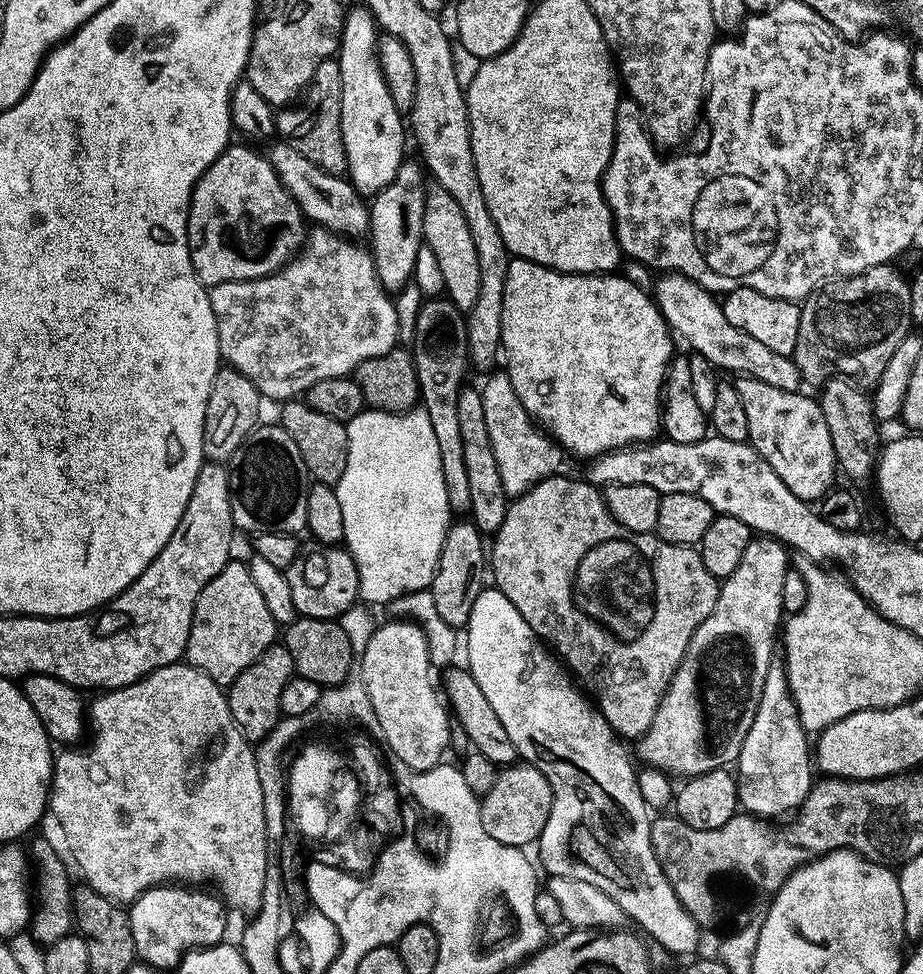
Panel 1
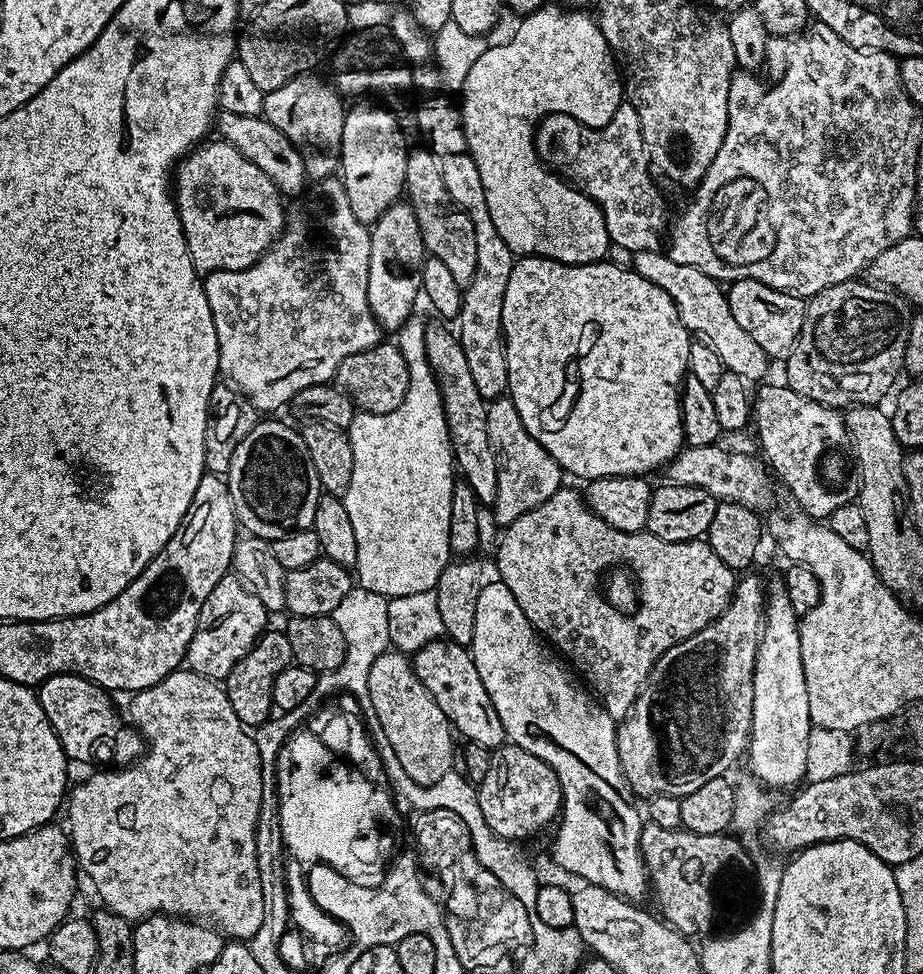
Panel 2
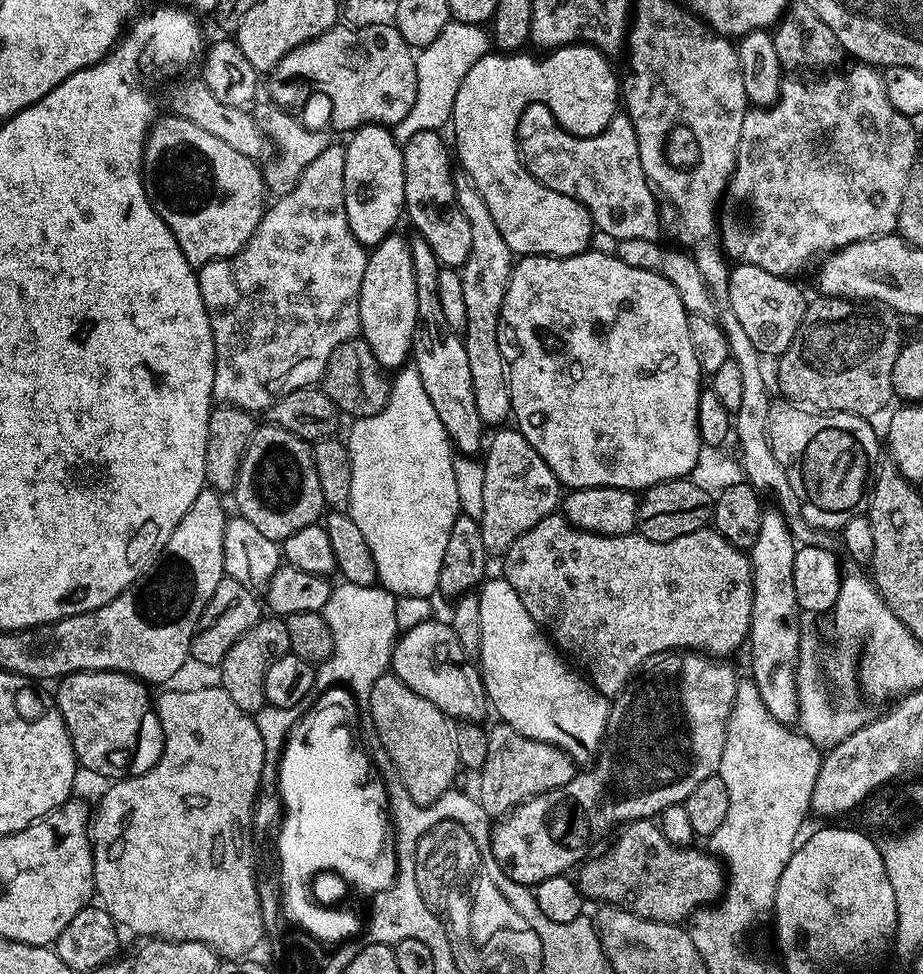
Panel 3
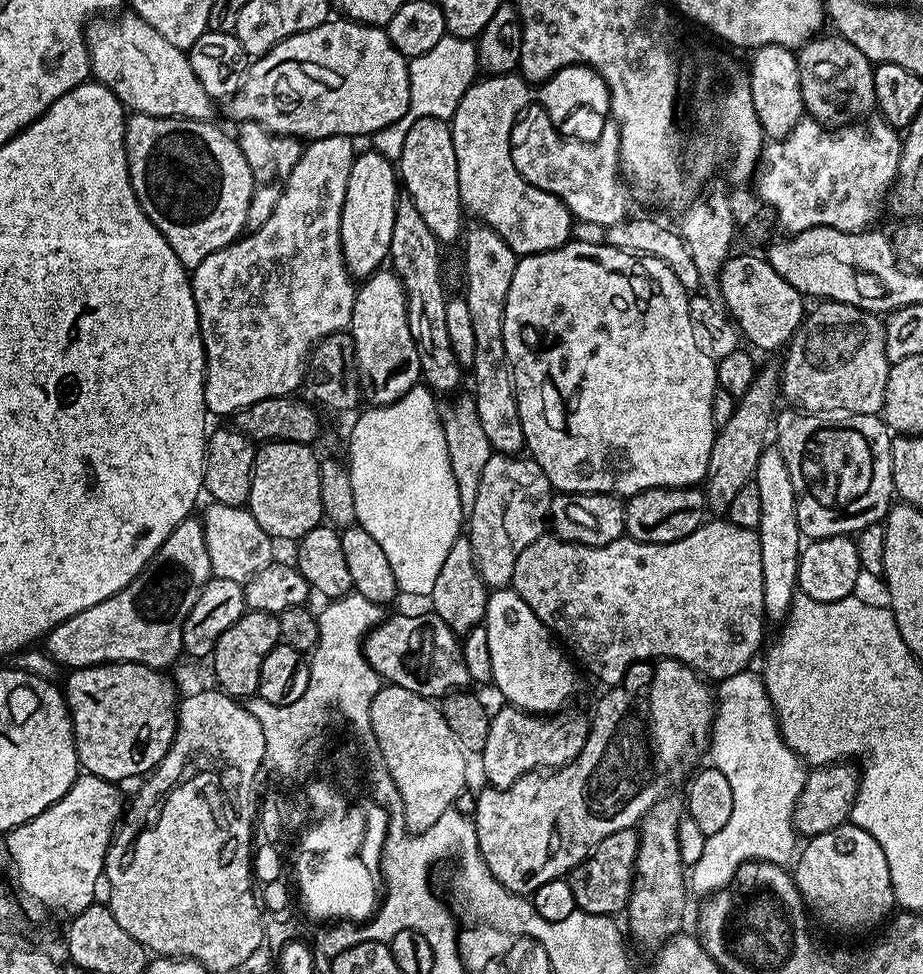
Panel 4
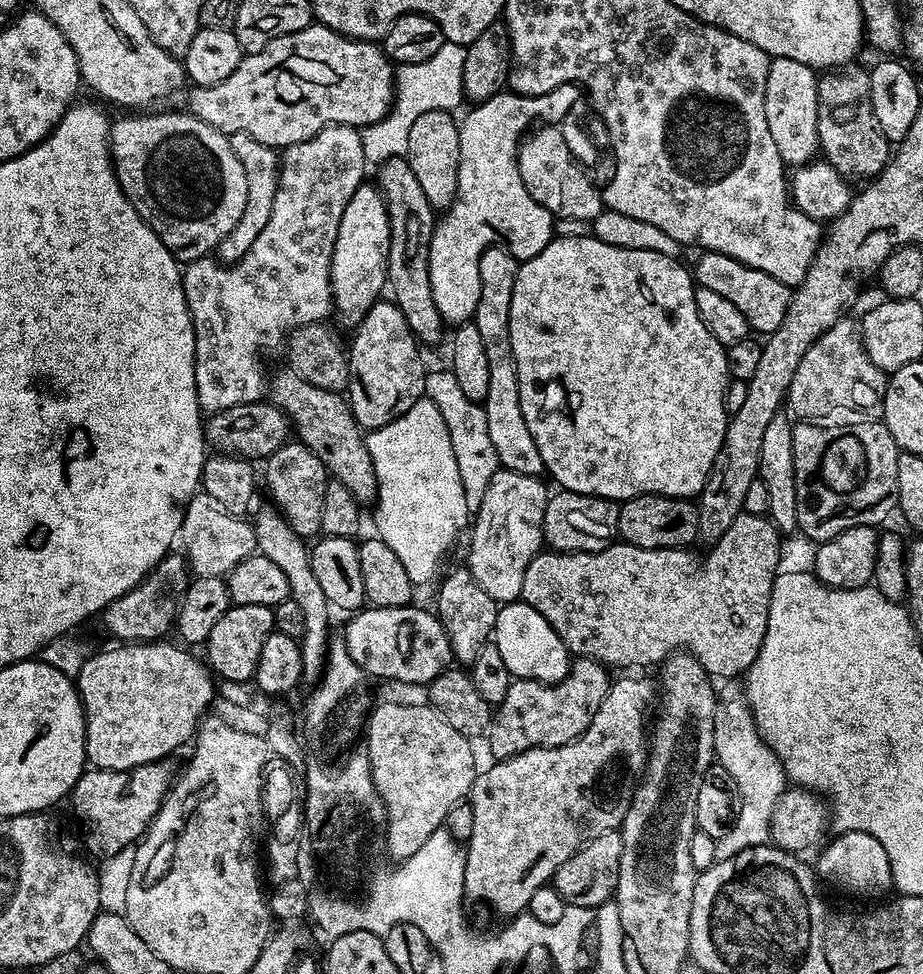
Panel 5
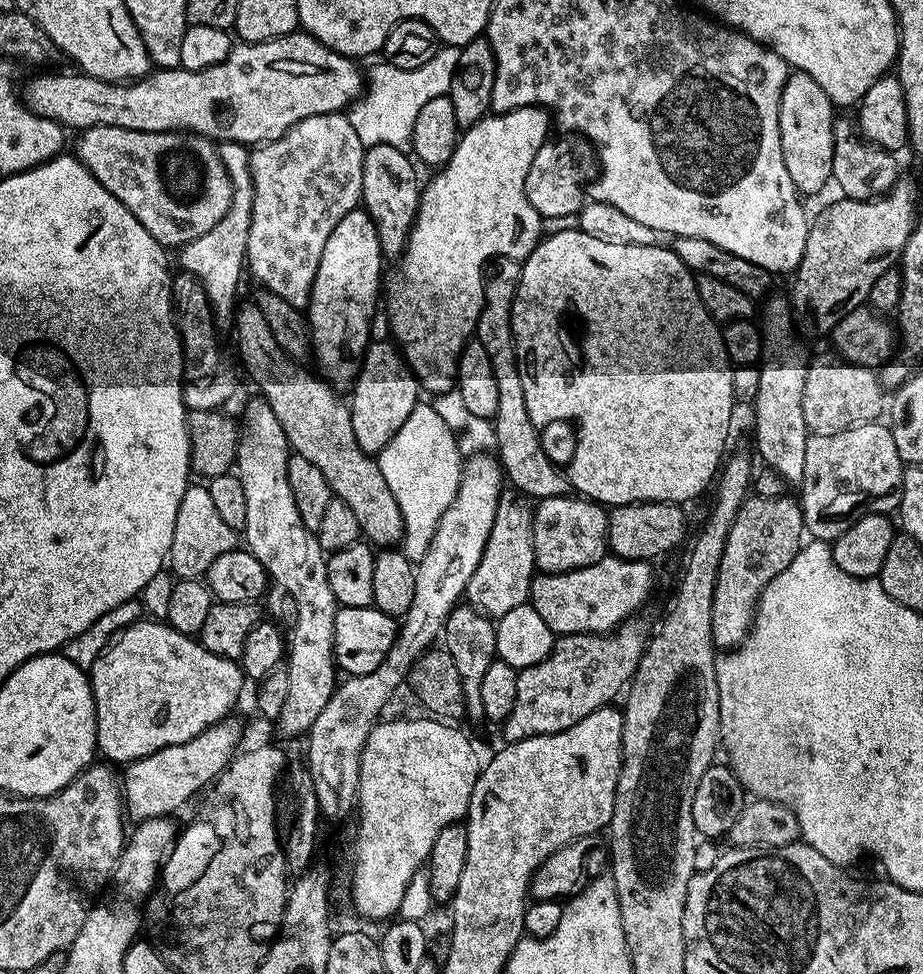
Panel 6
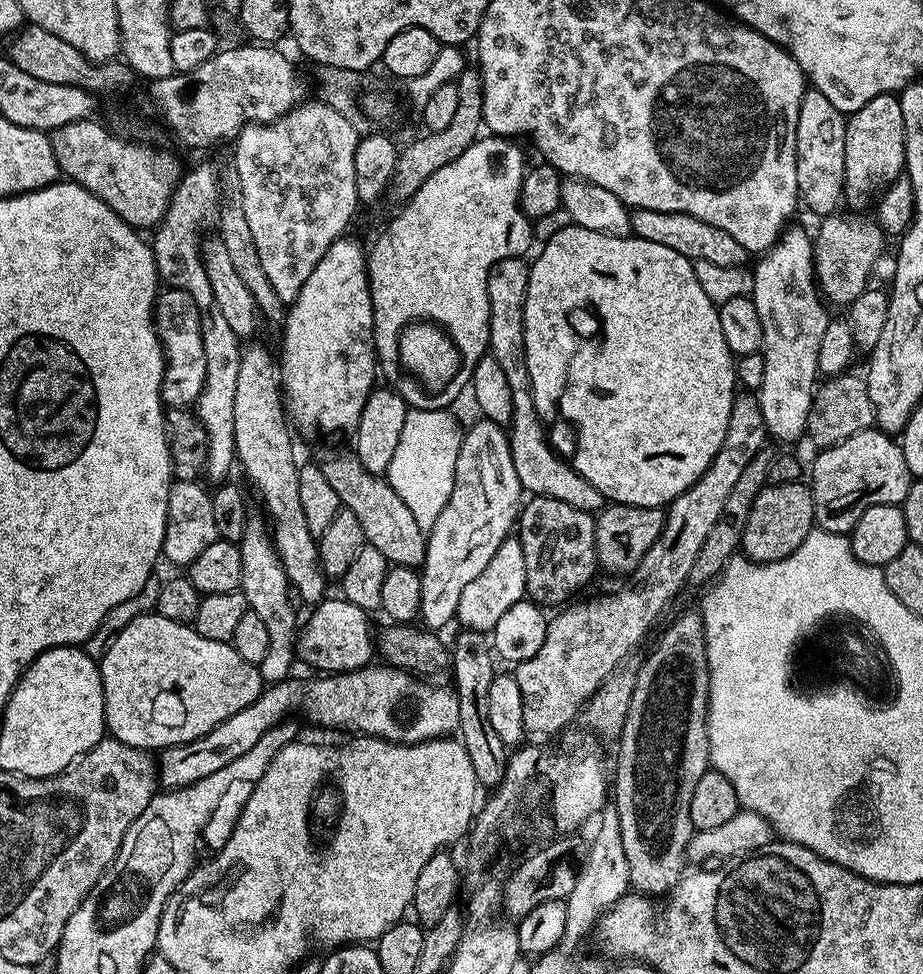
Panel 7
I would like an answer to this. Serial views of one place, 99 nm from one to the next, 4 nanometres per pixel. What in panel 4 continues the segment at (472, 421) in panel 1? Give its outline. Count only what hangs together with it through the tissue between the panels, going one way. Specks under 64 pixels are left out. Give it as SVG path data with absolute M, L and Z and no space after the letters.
M407 198L397 200L394 235L390 237L388 251L390 268L404 287L410 338L414 338L414 346L418 350L423 383L436 394L454 391L459 386L462 375L458 358L454 358L454 346L450 346L450 333L446 330L446 306L450 296L449 293L444 293L444 276L440 273L440 251L440 241L434 238L434 234L430 234L430 226L426 226L422 214L418 214L414 202Z

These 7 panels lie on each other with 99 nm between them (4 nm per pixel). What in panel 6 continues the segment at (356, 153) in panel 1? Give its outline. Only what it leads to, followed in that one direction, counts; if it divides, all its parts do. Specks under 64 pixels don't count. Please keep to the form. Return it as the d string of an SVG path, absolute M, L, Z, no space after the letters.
M357 206L334 226L330 238L326 238L326 247L322 250L322 262L318 262L318 274L314 278L312 293L308 299L306 319L308 330L312 334L311 355L316 356L315 367L322 373L323 379L333 385L351 385L360 372L360 362L364 358L372 332L372 315L376 312L376 299L381 299L380 271L386 267L386 261L380 254L378 230L374 230L374 222L363 207Z

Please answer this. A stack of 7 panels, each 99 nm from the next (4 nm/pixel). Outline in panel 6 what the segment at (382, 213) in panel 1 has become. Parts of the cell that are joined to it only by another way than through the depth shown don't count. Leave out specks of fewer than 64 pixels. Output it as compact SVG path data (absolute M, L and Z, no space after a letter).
M373 339L360 362L360 372L351 385L350 407L354 422L354 438L358 438L358 446L369 454L379 454L385 446L402 430L402 422L410 418L410 410L421 399L422 389L412 371L405 364L399 348L391 339Z

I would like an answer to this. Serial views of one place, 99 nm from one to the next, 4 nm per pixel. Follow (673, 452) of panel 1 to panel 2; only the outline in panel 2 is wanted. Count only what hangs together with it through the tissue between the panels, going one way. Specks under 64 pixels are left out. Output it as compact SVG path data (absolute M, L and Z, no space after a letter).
M718 444L710 447L685 447L667 465L667 479L674 484L694 485L696 488L706 489L708 493L721 501L738 501L747 508L764 510L771 505L770 484L766 476L768 472L755 460L753 455L729 452Z

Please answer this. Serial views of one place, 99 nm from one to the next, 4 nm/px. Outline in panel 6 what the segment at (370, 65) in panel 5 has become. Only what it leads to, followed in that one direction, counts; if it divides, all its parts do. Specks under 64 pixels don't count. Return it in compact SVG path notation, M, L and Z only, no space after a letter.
M303 30L261 44L237 43L231 54L218 66L206 70L162 68L131 82L99 80L71 70L65 76L36 76L23 81L22 101L25 107L42 118L64 125L65 129L83 130L94 126L118 126L139 132L192 132L207 136L213 142L229 140L249 146L266 144L282 138L290 126L318 114L343 113L361 95L366 80L351 56L339 56Z

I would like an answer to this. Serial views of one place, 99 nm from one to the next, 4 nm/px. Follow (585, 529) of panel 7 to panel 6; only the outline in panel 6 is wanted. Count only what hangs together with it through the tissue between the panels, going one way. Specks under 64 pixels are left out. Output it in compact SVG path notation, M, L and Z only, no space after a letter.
M576 494L541 500L532 513L532 541L540 572L569 572L590 566L608 552L608 512L605 505Z

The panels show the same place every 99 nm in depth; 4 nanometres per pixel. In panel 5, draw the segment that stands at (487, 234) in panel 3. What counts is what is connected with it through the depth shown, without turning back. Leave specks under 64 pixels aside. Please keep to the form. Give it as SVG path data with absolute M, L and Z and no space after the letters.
M503 246L487 248L478 262L480 291L474 296L474 322L480 331L486 358L490 362L490 387L486 390L482 405L486 414L487 433L490 434L499 467L514 470L518 474L543 477L545 470L542 454L538 454L538 446L534 446L526 418L522 418L518 366L514 362L510 346L510 298L514 298L514 278L518 278L520 265L521 261L511 256Z

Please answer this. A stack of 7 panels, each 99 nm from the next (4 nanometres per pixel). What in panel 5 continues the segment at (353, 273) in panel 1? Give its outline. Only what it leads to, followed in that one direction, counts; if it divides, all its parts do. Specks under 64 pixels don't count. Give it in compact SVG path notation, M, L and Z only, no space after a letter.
M332 124L329 128L324 128L318 134L314 134L312 138L306 138L306 142L298 142L294 146L283 149L280 156L280 181L274 194L274 210L270 210L270 222L266 222L262 234L258 234L258 238L254 238L254 246L250 246L250 250L246 250L246 254L242 254L242 258L235 264L227 265L211 255L206 255L198 260L189 260L183 265L184 293L194 326L194 358L196 359L194 382L196 383L198 402L205 413L221 412L230 406L238 406L261 399L266 392L266 376L264 380L264 364L260 361L260 355L270 351L271 348L278 347L279 344L281 347L298 326L319 324L327 321L329 319L327 316L333 315L330 262L334 254L334 238L338 238L338 222L342 222L342 214L346 211L346 202L350 202L350 198L354 198L354 190L358 190L358 186L365 183L366 180L366 176L364 176L366 161L363 156L360 135L361 133L353 125Z

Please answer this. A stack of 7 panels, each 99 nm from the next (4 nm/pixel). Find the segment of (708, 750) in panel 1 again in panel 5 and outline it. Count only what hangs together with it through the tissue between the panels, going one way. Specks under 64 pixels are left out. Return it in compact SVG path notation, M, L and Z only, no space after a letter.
M632 674L621 675L624 676L621 680L613 679L609 683L598 714L594 714L590 726L578 738L562 746L531 748L517 756L497 760L486 774L477 776L470 793L474 828L464 857L464 898L469 905L485 904L503 918L521 915L534 890L545 887L566 858L598 838L598 834L619 829L632 790L648 762L646 721L658 696L653 681L651 684L640 676L628 675Z

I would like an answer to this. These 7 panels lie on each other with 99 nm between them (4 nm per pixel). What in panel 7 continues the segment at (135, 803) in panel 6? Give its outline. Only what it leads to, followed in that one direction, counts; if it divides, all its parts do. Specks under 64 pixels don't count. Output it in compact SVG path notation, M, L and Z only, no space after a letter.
M376 662L367 668L359 668L353 672L317 675L317 680L300 685L295 678L269 683L264 691L250 706L242 706L238 714L230 714L226 722L218 722L214 730L202 734L185 744L176 744L172 748L163 749L158 756L158 780L165 789L185 788L209 774L222 770L222 766L230 766L234 758L242 758L246 750L258 746L258 738L266 734L275 724L289 719L301 708L304 716L312 724L321 724L324 728L345 728L346 731L377 736L380 740L389 740L392 744L421 744L424 740L448 738L459 729L458 697L451 687L444 684L431 684L431 679L414 672L405 672L402 668L394 668L384 662Z

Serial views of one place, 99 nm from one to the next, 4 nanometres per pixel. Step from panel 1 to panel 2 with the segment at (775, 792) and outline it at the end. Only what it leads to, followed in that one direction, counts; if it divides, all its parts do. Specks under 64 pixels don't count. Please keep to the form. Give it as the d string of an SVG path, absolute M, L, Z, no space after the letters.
M783 579L768 580L764 597L764 630L760 633L760 645L754 664L754 706L752 707L752 734L746 748L746 760L752 766L751 775L769 789L792 788L805 779L807 739L812 730L810 698L806 694L806 674L802 670L802 642L800 641L800 617L790 606L790 594L786 594Z

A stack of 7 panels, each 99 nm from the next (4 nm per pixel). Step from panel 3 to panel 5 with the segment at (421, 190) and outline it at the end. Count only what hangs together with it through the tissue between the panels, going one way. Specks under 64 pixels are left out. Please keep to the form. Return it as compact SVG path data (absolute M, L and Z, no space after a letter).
M428 110L419 115L410 129L406 159L433 210L443 210L452 205L458 190L460 165L460 125L457 117L444 110Z

